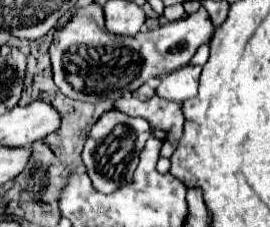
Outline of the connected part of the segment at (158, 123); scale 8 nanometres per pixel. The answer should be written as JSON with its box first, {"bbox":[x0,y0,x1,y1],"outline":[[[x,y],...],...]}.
{"bbox":[115,97,183,141],"outline":[[[125,97],[115,103],[115,109],[143,117],[151,123],[153,135],[159,141],[175,141],[183,135],[183,115],[181,115],[181,103],[167,101],[159,97],[151,97],[147,101],[139,101],[135,97]]]}

